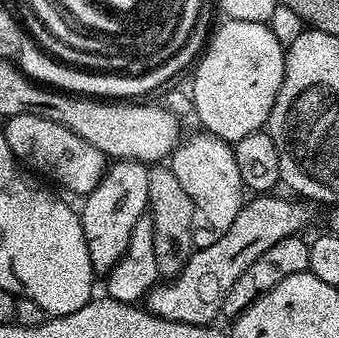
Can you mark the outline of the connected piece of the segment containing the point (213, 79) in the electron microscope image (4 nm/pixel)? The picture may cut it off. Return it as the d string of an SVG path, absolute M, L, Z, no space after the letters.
M227 19L220 27L219 25L220 23L214 28L194 68L196 71L195 80L191 83L191 99L195 102L196 117L203 122L202 130L217 136L218 139L226 139L233 145L249 133L264 130L273 105L277 101L277 93L281 89L285 47L277 41L277 37L273 37L268 24Z

